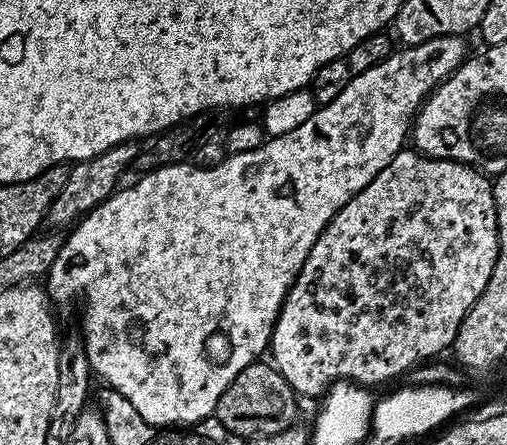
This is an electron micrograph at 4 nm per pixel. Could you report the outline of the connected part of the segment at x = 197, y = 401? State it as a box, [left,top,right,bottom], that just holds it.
[46,35,470,427]

